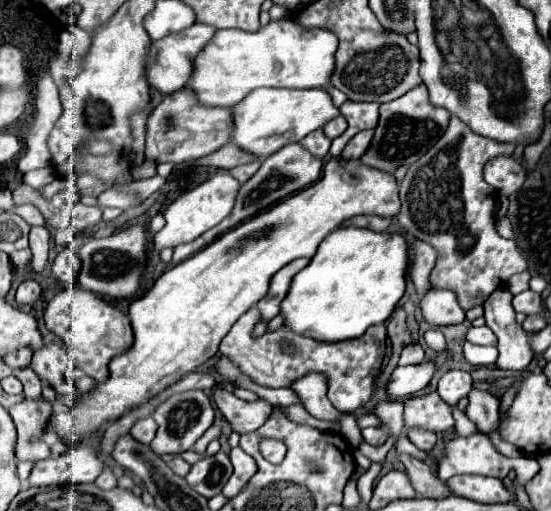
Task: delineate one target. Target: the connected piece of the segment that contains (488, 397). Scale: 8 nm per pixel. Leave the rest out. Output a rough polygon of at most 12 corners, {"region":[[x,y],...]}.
{"region":[[472,389],[468,419],[482,433],[498,425],[500,399]]}

